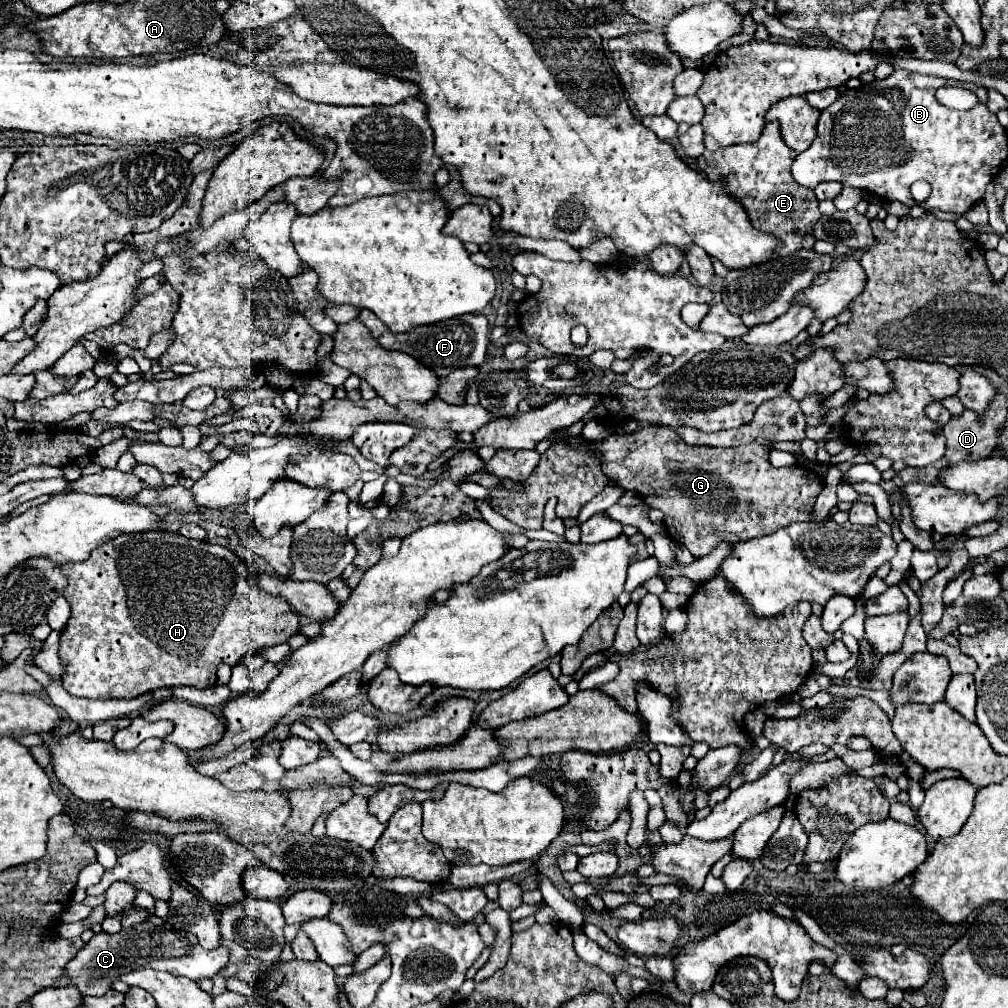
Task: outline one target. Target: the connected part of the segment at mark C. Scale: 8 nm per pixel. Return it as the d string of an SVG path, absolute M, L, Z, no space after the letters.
M151 921L137 923L135 927L123 929L119 933L95 933L89 943L83 945L83 951L67 963L67 977L69 985L79 987L79 993L83 997L105 995L113 981L117 981L127 971L135 971L139 967L167 971L171 975L189 977L193 981L199 981L201 977L213 977L217 975L229 961L229 951L225 947L217 947L215 951L207 951L199 945L199 941L185 931L175 931L169 925L153 925Z

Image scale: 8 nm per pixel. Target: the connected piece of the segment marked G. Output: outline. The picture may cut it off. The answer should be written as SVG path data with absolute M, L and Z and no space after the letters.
M647 425L633 435L613 435L605 441L591 443L591 447L603 457L603 473L615 481L625 491L635 491L643 501L665 513L665 527L671 539L679 545L685 545L693 557L707 555L719 543L737 543L753 537L775 533L781 527L787 527L795 521L813 521L813 505L817 495L823 489L823 477L817 477L813 471L801 465L775 469L767 461L767 447L759 443L739 445L731 449L717 447L691 447L679 439L677 431L671 427Z

